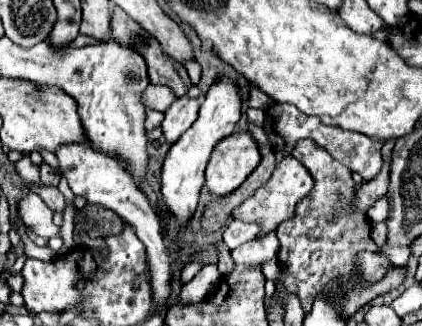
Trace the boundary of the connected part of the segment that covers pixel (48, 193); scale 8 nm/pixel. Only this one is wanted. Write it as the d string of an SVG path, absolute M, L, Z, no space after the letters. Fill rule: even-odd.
M30 185L30 191L42 197L42 201L52 209L52 211L64 211L66 209L66 199L56 187L44 187L44 185Z

